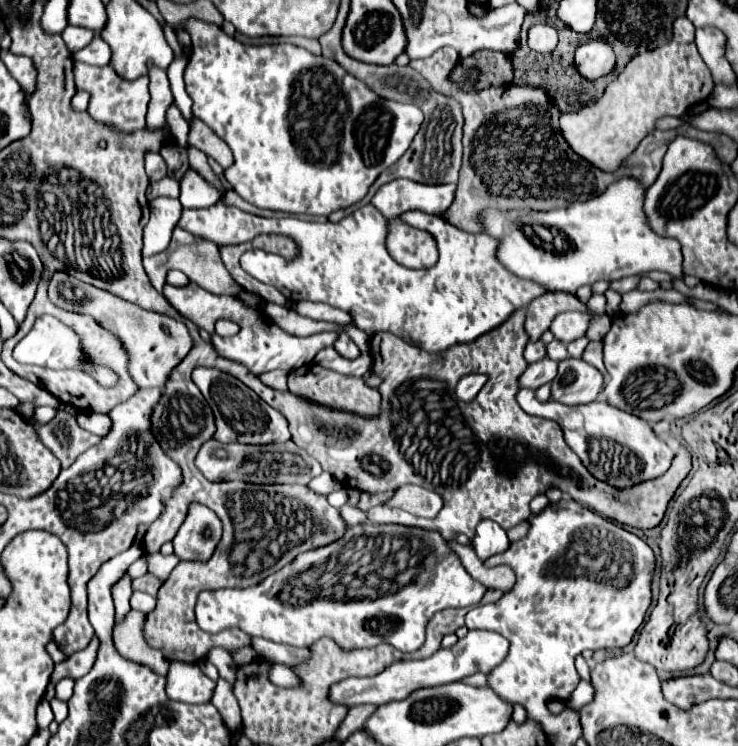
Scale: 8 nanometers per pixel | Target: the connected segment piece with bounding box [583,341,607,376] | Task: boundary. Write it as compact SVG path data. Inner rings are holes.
M590 341L589 346L585 348L585 354L583 354L583 358L585 358L585 360L587 360L589 364L591 364L591 366L599 368L603 376L607 376L607 370L605 370L605 364L603 364L603 352L601 352L601 341Z

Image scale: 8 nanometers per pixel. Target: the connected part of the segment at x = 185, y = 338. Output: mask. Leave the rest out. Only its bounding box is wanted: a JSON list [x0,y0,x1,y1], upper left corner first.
[59,282,191,390]

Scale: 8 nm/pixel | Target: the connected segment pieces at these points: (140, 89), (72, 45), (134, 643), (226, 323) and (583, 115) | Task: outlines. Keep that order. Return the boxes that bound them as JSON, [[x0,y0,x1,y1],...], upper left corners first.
[[75,62,149,132],[61,26,95,54],[113,612,169,676],[215,318,239,336],[559,18,713,172]]

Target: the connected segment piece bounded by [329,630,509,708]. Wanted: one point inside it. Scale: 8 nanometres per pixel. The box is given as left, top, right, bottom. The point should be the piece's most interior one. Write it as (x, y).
(481, 650)

